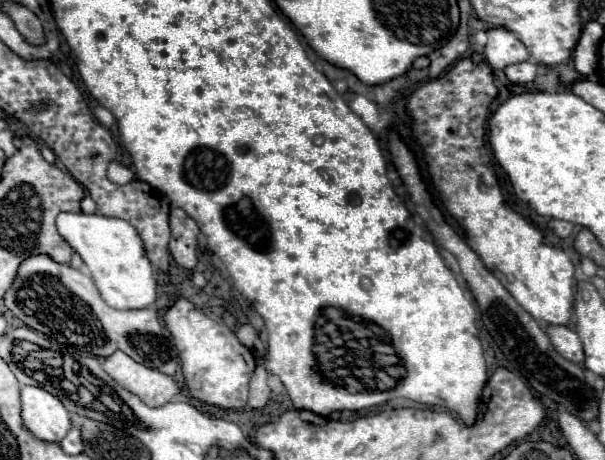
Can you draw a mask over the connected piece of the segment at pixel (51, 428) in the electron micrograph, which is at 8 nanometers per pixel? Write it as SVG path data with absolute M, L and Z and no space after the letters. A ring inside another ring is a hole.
M22 387L22 421L24 427L42 441L58 443L70 425L70 413L58 397L40 387Z

